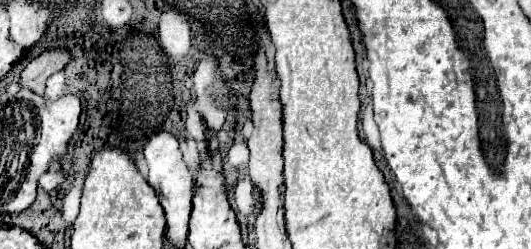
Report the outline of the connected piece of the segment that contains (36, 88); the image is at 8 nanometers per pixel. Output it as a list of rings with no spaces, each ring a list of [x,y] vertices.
[[[45,50],[41,52],[37,58],[33,58],[25,70],[21,72],[21,78],[19,78],[19,84],[21,88],[27,88],[39,96],[43,96],[43,88],[45,88],[45,80],[63,70],[65,64],[69,62],[69,52],[65,50]]]

